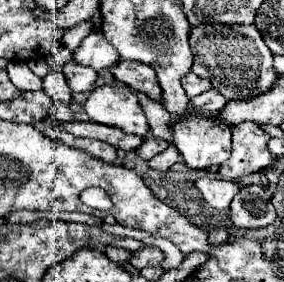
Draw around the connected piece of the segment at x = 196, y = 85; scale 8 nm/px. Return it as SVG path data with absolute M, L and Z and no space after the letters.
M188 72L188 74L186 74L186 78L182 78L182 88L186 90L186 94L188 94L190 98L194 98L194 96L198 96L198 94L202 94L202 92L210 90L212 86L210 86L210 80L198 78L196 74Z

